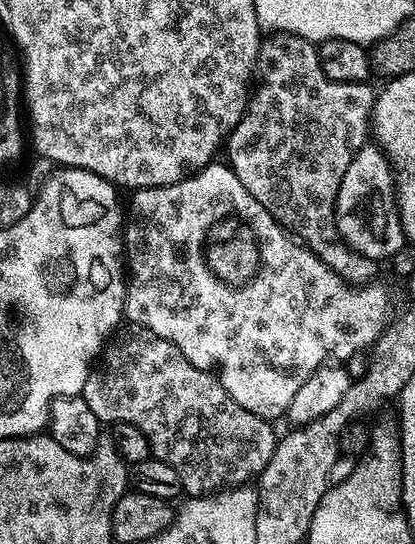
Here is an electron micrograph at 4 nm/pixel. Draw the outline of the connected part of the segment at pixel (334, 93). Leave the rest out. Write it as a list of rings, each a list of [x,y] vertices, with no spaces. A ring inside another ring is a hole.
[[[271,33],[269,37],[263,41],[262,46],[258,49],[257,73],[262,74],[262,87],[253,91],[250,105],[246,108],[246,114],[236,124],[236,128],[229,136],[228,150],[230,146],[230,159],[228,165],[233,170],[236,177],[240,180],[240,184],[244,184],[244,188],[248,188],[248,192],[252,192],[252,196],[256,196],[256,200],[260,200],[260,204],[264,204],[266,213],[273,216],[282,229],[289,232],[302,245],[307,246],[317,258],[324,260],[324,264],[328,264],[328,268],[332,272],[336,272],[339,277],[354,288],[363,287],[373,283],[374,278],[378,274],[379,263],[373,258],[364,256],[360,252],[353,250],[340,236],[338,225],[336,224],[336,196],[340,192],[340,180],[344,180],[344,172],[348,172],[348,164],[352,164],[352,160],[356,156],[356,152],[367,145],[368,139],[372,134],[372,115],[374,112],[374,99],[376,97],[375,87],[370,87],[366,82],[344,83],[329,79],[321,67],[321,56],[319,47],[313,42],[304,40],[295,34],[275,34]]]

